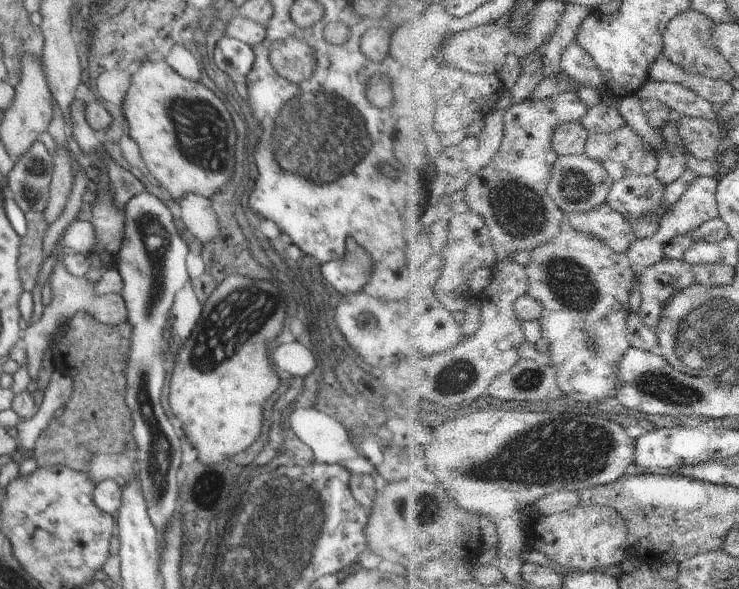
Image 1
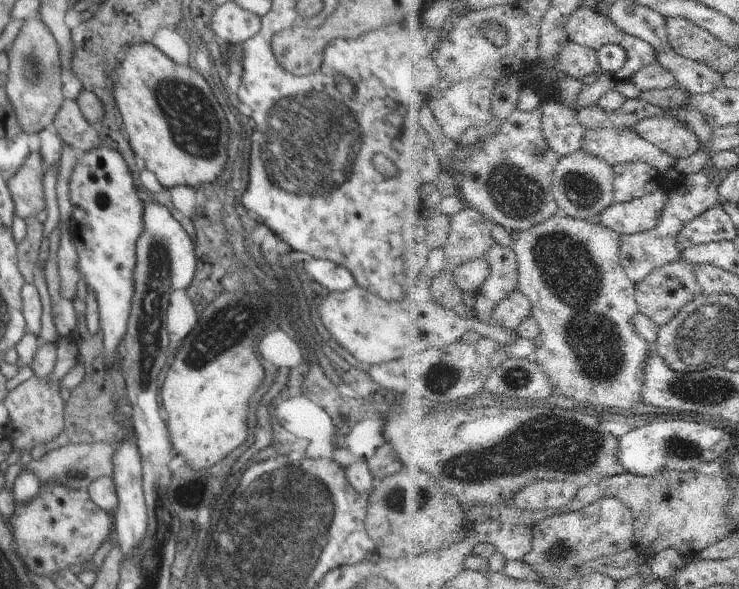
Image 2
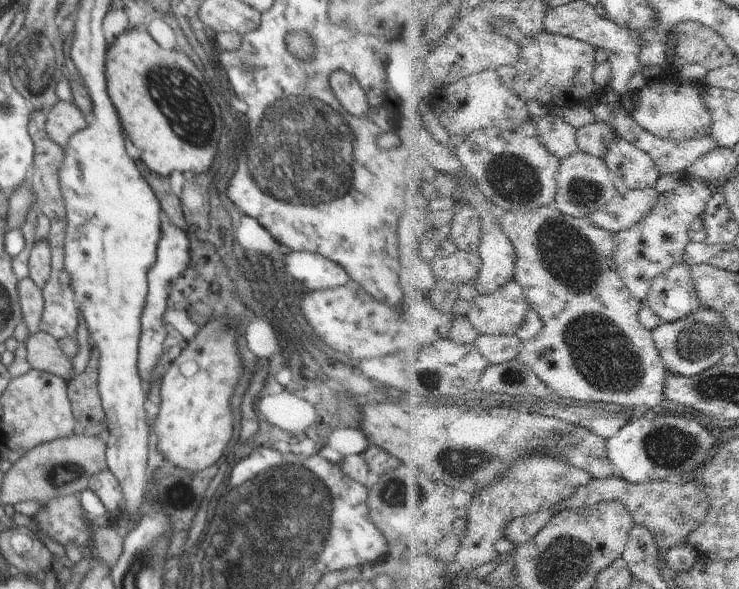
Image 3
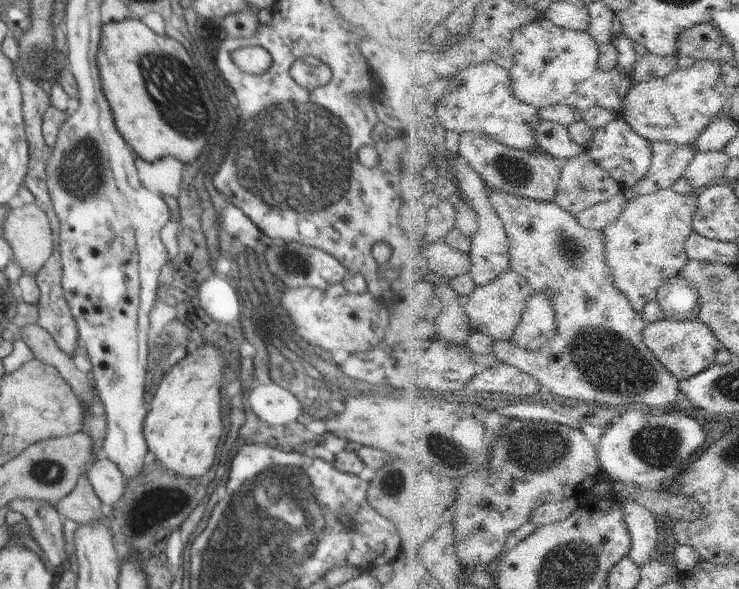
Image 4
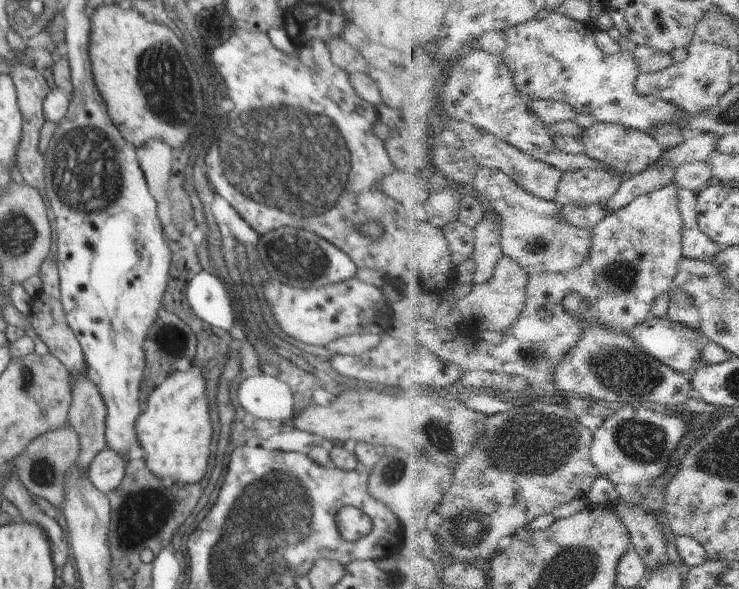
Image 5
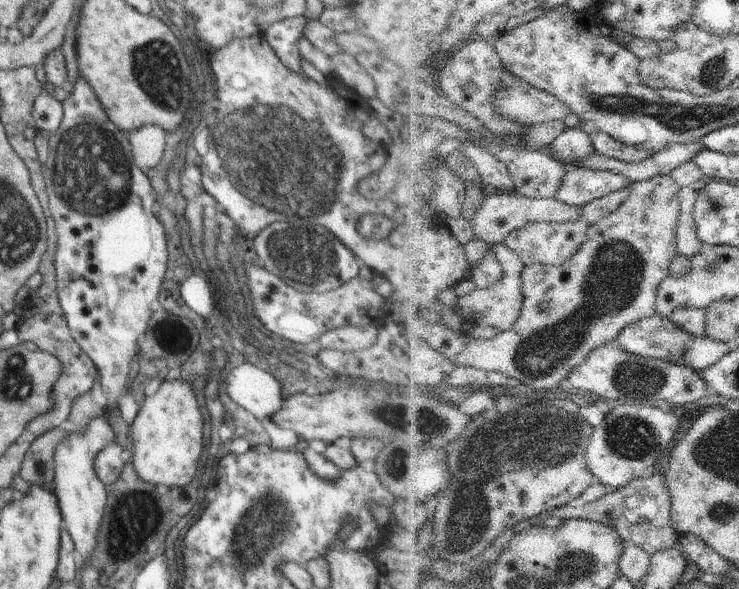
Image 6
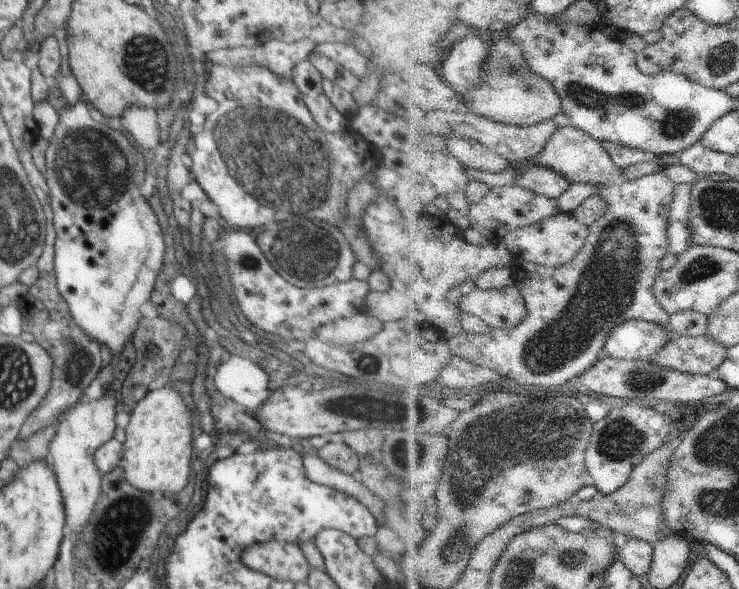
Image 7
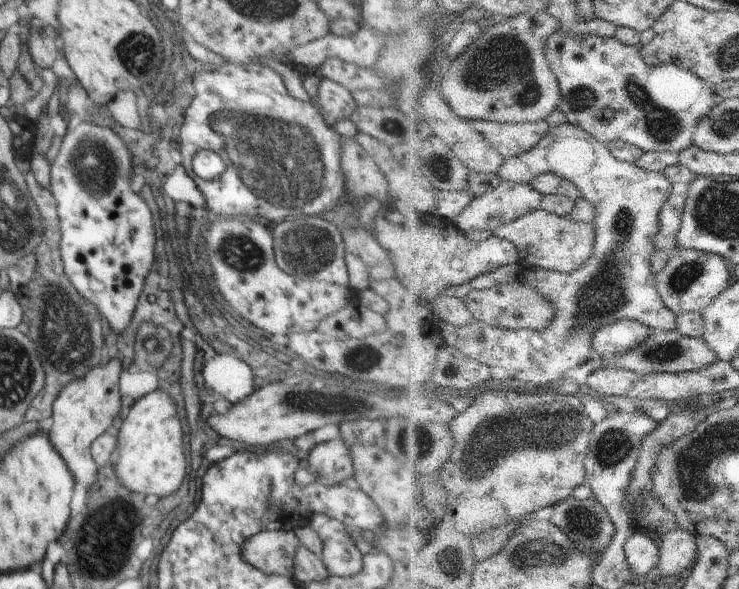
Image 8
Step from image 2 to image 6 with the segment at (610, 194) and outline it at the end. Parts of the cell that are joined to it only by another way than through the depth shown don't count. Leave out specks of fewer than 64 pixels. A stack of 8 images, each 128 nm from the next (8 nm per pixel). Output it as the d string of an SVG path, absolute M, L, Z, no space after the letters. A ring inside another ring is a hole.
M588 167L570 168L557 198L571 205L585 207L614 191L624 190L634 182L630 177L609 174Z

